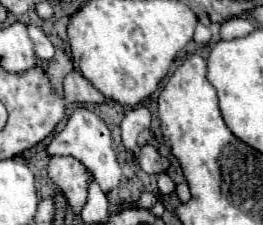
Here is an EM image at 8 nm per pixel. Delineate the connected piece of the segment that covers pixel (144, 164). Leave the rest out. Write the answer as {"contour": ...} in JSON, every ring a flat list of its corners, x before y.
{"contour":[[146,144,146,146,142,146,142,150,140,150,140,154,138,154,138,164,140,164,140,168,142,168,144,172,156,174,156,172,164,172,170,162,168,162,166,158,162,158,160,152,158,152,154,146]]}

